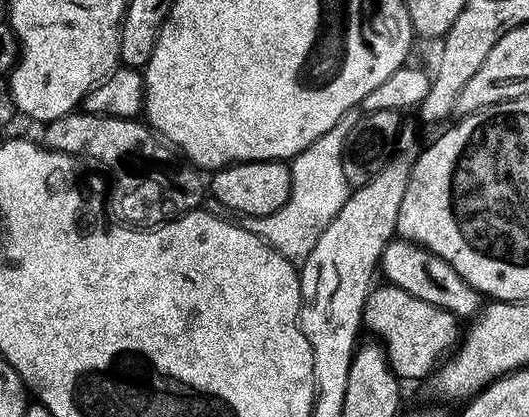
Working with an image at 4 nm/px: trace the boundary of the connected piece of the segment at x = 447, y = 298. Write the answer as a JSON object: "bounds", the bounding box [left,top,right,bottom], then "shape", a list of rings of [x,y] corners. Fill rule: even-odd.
{"bounds":[381,239,481,318],"shape":[[[402,239],[388,241],[387,246],[383,248],[381,273],[387,276],[384,278],[390,284],[409,291],[409,295],[425,303],[448,309],[456,318],[474,318],[481,308],[481,294],[477,290],[469,287],[469,283],[465,283],[465,279],[461,279],[461,275],[457,275],[457,271],[453,271],[453,267],[449,267],[443,259],[413,241]]]}

